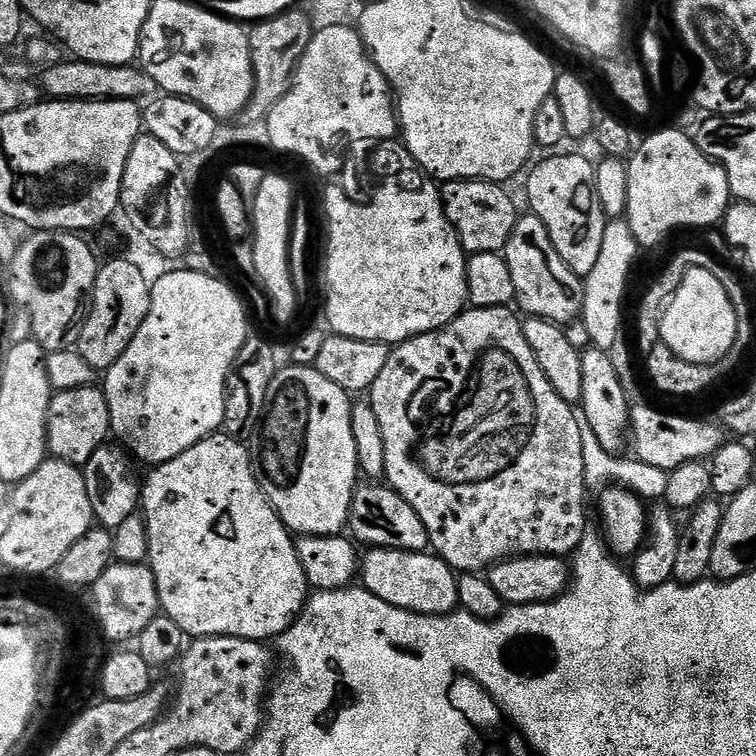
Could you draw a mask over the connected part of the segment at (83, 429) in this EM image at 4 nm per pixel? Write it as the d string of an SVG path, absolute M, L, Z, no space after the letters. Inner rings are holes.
M100 386L56 392L48 411L48 451L55 459L83 466L112 431L112 419L104 389Z

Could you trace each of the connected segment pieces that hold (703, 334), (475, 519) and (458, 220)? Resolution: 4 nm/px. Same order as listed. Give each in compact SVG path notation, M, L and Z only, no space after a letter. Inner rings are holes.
M691 268L660 314L662 343L686 362L715 364L732 349L737 334L738 318L726 290L722 290L719 275L708 268Z
M469 307L437 332L427 332L395 345L386 367L382 369L382 374L378 374L378 379L374 381L374 386L370 390L370 403L374 414L378 414L378 426L382 426L382 442L386 442L384 476L387 483L402 499L410 502L418 518L422 518L422 526L426 526L431 551L441 556L460 574L483 573L492 565L517 554L567 557L575 553L576 547L589 531L588 512L584 509L586 485L581 417L577 413L576 416L572 413L575 412L573 405L567 404L556 393L554 386L550 386L546 374L542 374L542 366L538 366L538 358L534 358L534 350L530 350L530 342L526 342L521 321L516 321L515 315L517 316L517 313L508 308Z
M449 180L443 185L446 218L452 223L452 229L465 253L503 253L518 219L516 204L508 197L506 189L507 187L493 184L490 180Z

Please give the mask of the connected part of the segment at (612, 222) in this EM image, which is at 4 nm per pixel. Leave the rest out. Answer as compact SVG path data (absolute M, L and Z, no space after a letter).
M612 218L604 225L602 238L602 254L598 256L598 263L594 270L584 280L584 310L582 319L592 336L592 344L600 340L619 340L620 323L624 320L624 291L628 288L628 275L632 272L632 263L636 260L638 245L627 219Z

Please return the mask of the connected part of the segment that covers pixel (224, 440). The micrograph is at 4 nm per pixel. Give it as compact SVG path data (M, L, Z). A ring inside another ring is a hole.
M213 434L204 440L198 441L190 450L178 454L165 464L155 465L148 476L148 481L142 484L142 515L148 531L148 558L146 564L151 568L154 582L157 584L158 598L160 599L160 612L169 616L184 631L185 637L199 638L202 636L237 636L247 640L261 642L278 638L296 621L310 595L310 585L300 555L296 553L297 541L293 533L280 521L280 515L272 508L272 503L260 489L260 482L254 467L254 456L243 448L241 441L235 436L227 434Z

